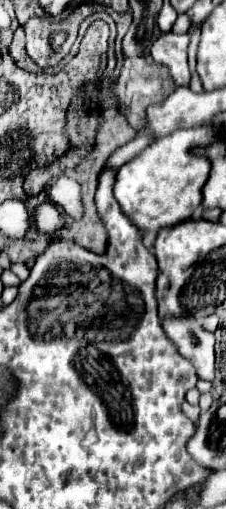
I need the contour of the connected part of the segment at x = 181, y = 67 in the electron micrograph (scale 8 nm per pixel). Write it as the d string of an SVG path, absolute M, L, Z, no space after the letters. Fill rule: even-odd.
M174 32L161 34L152 44L150 55L154 63L166 65L170 77L176 85L188 85L190 69L188 69L188 41L189 34L178 35Z

